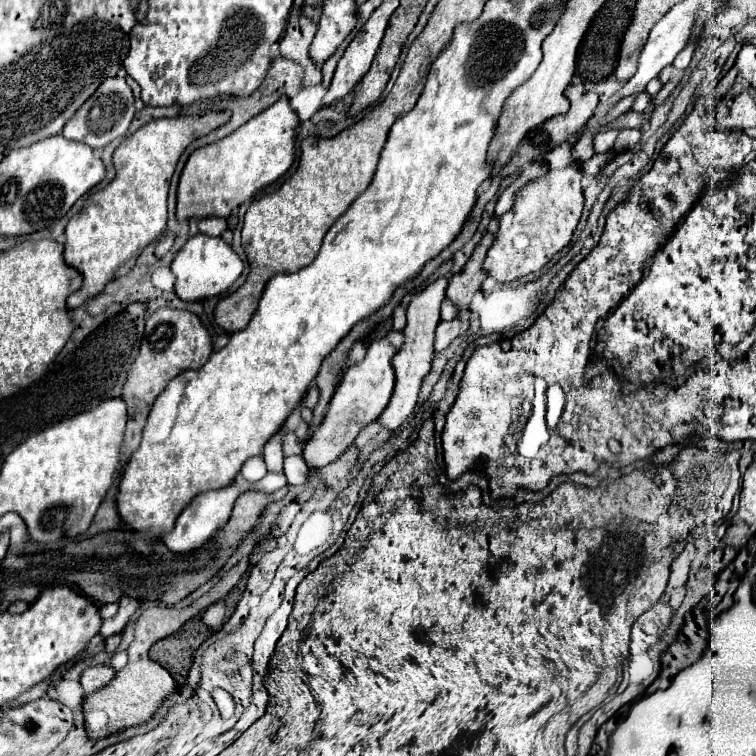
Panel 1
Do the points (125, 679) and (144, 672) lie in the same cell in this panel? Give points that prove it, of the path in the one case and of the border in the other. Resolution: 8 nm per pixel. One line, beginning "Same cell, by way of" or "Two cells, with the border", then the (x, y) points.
Same cell, by way of (134, 677)

